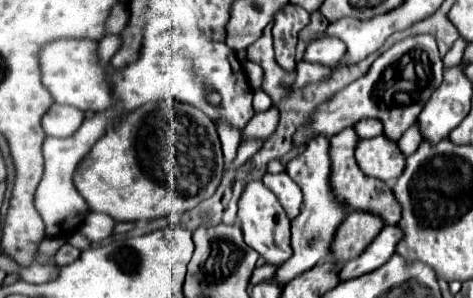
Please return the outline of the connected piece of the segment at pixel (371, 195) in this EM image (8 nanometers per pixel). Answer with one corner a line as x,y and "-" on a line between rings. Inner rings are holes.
353,127
343,129
341,133
329,137
329,159
331,159
331,175
329,175
329,183
333,187
333,197
337,203
353,209
353,211
369,211
375,213
383,219
385,225
397,225
401,219
401,209
399,203
393,197
391,187
387,187
383,181
367,177
359,171
357,161
353,157
355,151
355,143
357,143
357,133
353,131

